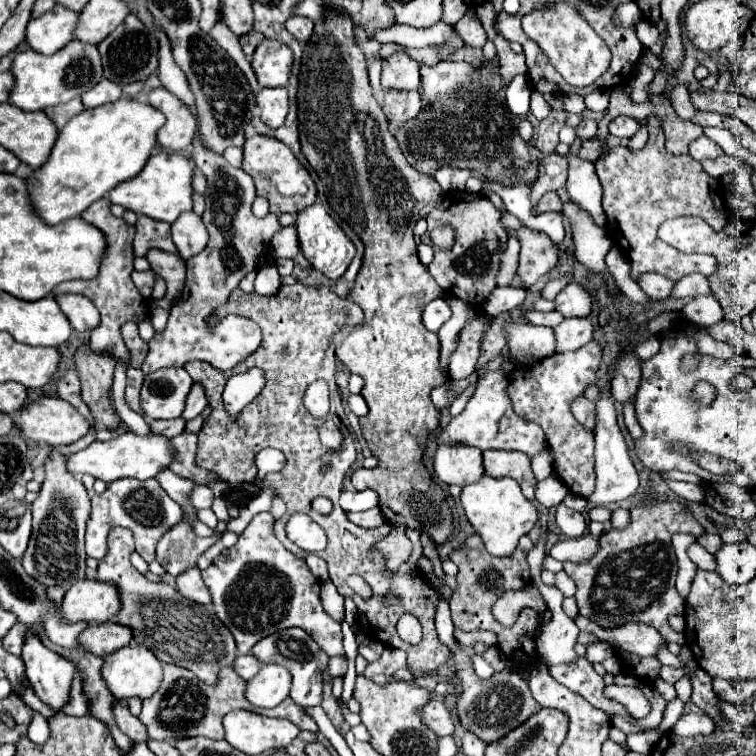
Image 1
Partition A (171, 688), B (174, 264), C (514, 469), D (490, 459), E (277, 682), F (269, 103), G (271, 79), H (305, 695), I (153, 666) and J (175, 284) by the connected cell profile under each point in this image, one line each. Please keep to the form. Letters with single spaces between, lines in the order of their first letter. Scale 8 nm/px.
A
B J
C D
E
F
G
H
I

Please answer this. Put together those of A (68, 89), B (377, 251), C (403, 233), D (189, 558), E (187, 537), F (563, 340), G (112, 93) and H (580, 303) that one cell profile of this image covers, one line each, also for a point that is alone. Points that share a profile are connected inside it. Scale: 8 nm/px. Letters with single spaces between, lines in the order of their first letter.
A
B C
D E
F
G
H

